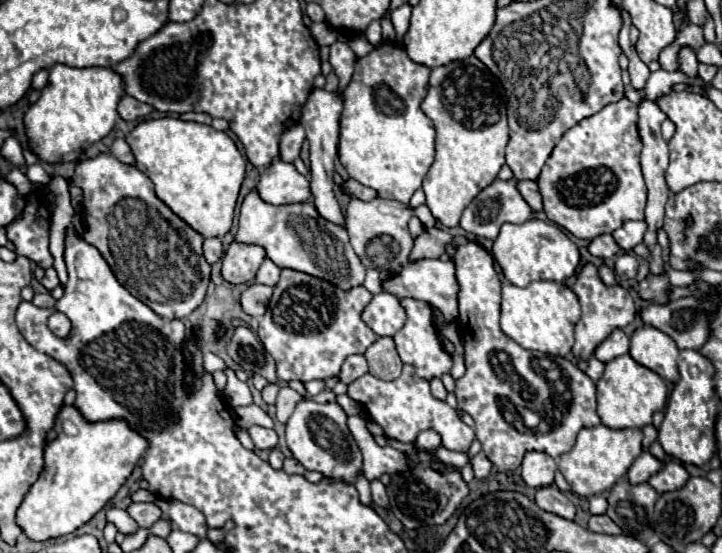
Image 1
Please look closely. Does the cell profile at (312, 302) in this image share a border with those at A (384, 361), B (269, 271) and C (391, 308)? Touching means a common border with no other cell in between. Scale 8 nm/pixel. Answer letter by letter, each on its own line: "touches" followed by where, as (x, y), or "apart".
A: touches (370, 344)
B: touches (278, 279)
C: touches (365, 322)

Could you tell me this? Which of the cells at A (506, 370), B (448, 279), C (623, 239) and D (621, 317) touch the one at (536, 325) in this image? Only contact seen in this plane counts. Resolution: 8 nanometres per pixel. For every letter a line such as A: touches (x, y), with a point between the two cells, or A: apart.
A: touches (515, 340)
B: apart
C: apart
D: touches (577, 321)

